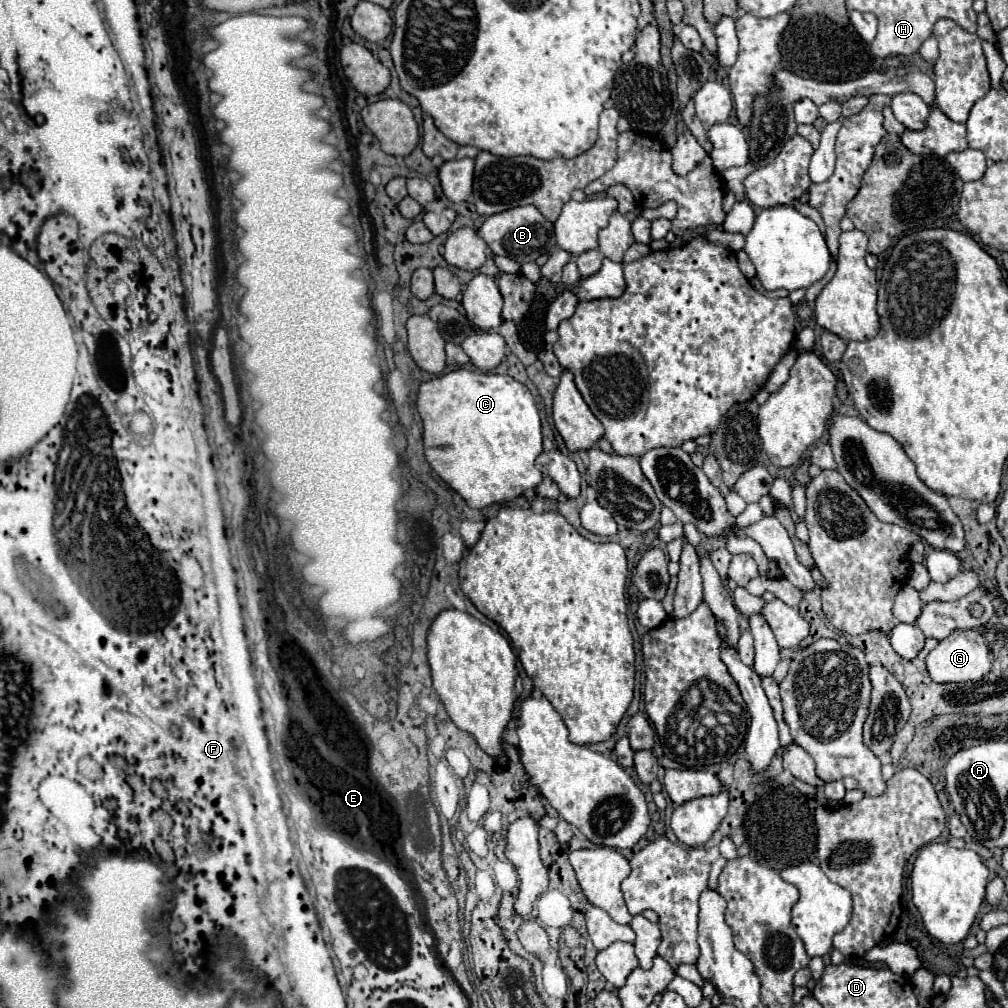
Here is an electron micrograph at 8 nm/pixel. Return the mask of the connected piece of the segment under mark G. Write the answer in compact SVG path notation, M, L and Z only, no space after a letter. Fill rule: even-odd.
M956 629L928 653L926 667L928 667L930 677L936 683L970 683L970 681L980 681L984 675L988 675L990 665L992 665L988 653L990 653L990 647L986 645L984 637L978 631L974 631L974 629L968 629L968 631Z

